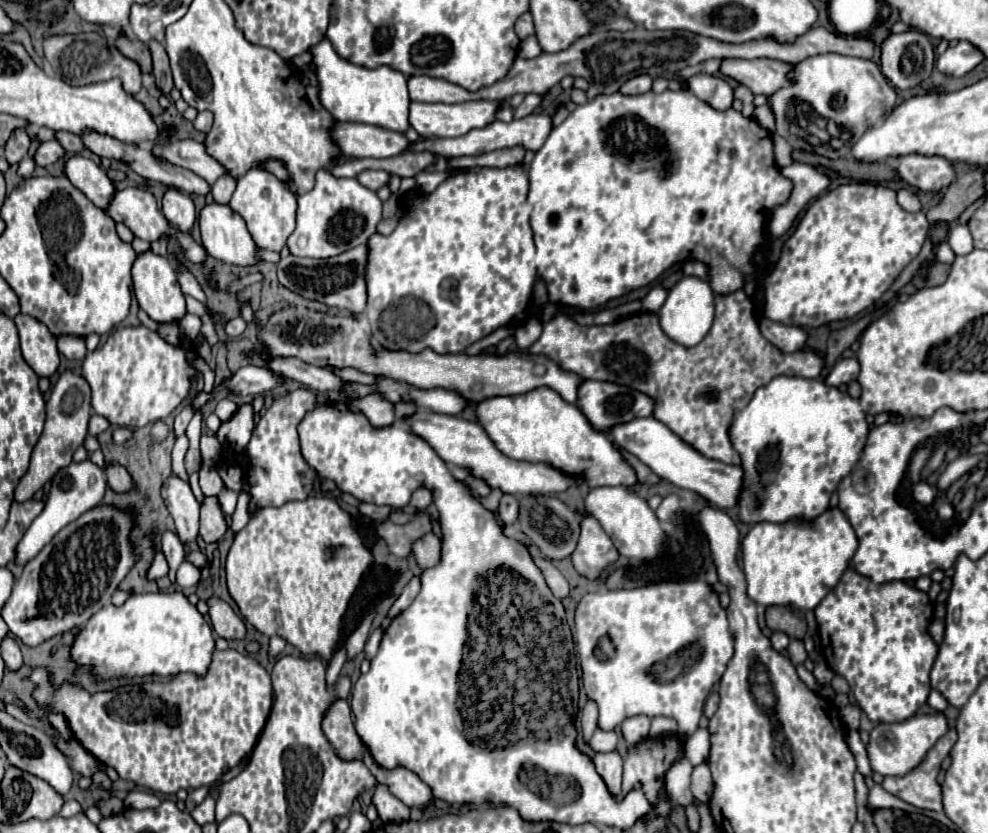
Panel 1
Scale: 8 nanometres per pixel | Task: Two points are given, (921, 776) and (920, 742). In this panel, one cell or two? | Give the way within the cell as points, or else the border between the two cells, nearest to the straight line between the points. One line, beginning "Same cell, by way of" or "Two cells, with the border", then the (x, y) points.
Two cells, with the border (902, 776), (911, 772), (913, 768), (916, 768), (922, 762), (922, 757), (926, 756), (926, 753), (933, 748), (939, 738)

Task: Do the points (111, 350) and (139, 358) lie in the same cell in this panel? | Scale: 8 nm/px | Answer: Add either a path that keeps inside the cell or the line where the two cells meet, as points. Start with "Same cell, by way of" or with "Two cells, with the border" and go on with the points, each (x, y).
Same cell, by way of (122, 341)

